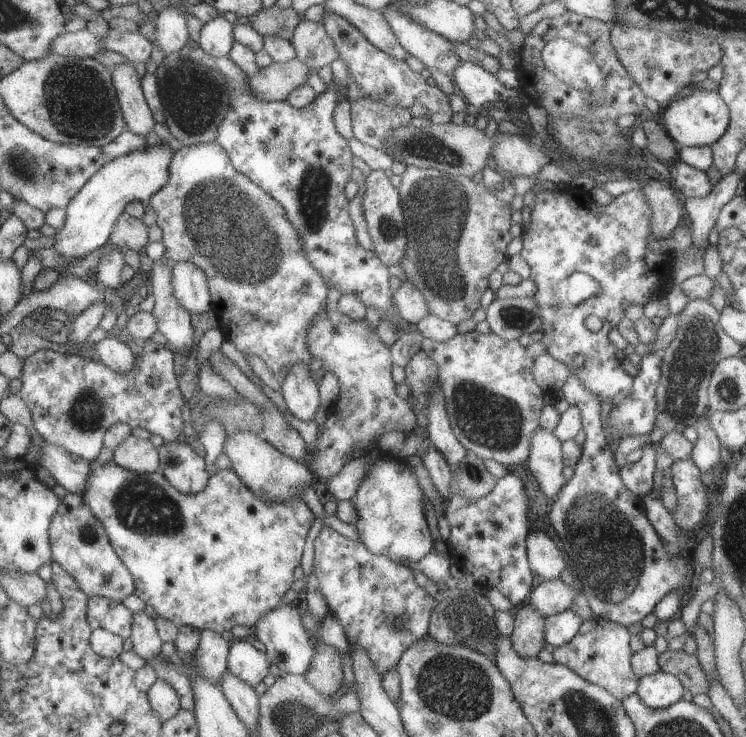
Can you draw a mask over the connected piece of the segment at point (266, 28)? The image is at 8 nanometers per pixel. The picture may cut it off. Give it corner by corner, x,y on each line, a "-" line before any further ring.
270,7
262,9
251,20
255,30
263,37
268,35
278,35
280,38
291,41
297,26
304,22
304,17
297,13
293,7
281,9
280,7

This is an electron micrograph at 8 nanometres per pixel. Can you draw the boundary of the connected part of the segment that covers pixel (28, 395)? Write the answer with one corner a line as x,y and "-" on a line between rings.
153,338
145,341
142,348
144,351
136,354
134,368
126,373
116,372
102,361
53,350
39,350
28,357
21,376
22,390
17,395
27,402
42,439
65,448
92,464
103,452
106,433
118,423
127,424
133,429
146,429
150,434
159,435
165,443
175,443
183,435
183,428
186,425
183,406
187,403
175,374
175,353
157,344

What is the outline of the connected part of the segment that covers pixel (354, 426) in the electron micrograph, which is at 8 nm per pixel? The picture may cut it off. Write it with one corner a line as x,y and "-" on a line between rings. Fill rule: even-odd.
337,310
325,312
316,320
308,333
308,343
315,358
323,360
323,368
332,371
342,385
342,394
334,411
327,415
323,430
316,442
317,452
311,454
309,465
317,478
334,478
351,462
348,453
360,445
362,455
370,443
378,442
383,434
403,430
403,424
417,424
409,404
399,398
393,380
391,348
383,343
376,330
362,320
351,320

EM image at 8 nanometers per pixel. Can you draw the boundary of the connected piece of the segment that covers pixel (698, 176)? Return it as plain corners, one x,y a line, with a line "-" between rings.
675,160
667,164
674,190
681,198
704,198
711,191
711,184
707,180
706,172
699,171
683,162

